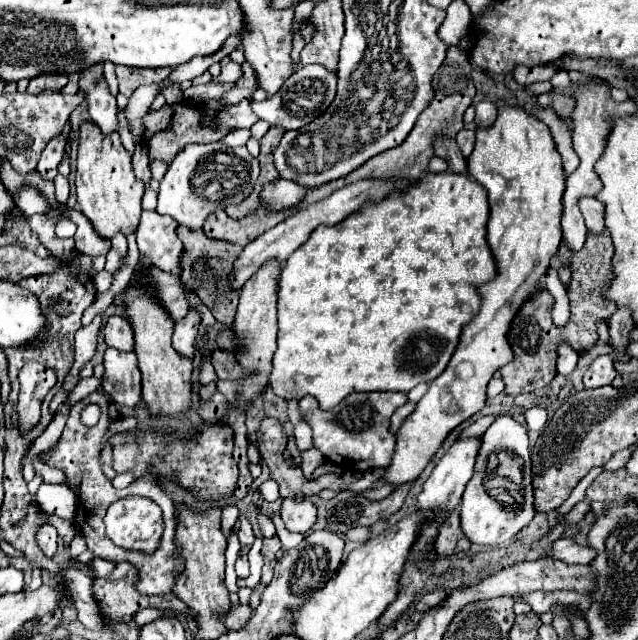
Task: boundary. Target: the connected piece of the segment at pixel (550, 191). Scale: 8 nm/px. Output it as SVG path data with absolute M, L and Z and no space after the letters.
M497 102L497 108L499 116L495 124L491 128L477 128L475 150L467 158L471 178L487 190L487 244L495 258L497 276L491 282L479 284L479 312L463 326L447 368L429 384L427 394L397 430L395 452L383 474L383 480L391 486L417 480L447 434L483 410L489 380L501 366L513 360L513 350L507 340L511 322L519 308L543 288L543 276L561 244L561 196L565 192L565 174L551 132L543 122L527 118L523 108L513 108L505 102Z

